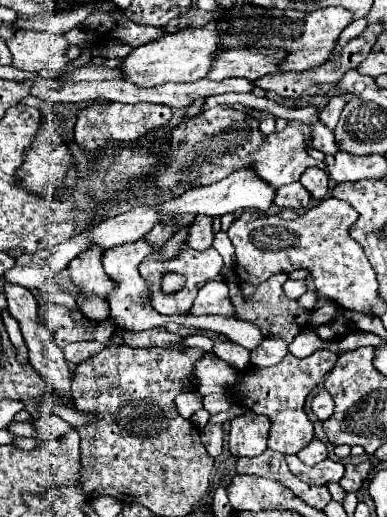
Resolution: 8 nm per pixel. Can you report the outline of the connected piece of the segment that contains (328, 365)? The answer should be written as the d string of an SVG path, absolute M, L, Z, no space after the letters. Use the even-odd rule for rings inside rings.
M318 349L304 359L298 359L292 353L288 353L280 363L272 367L256 367L252 363L244 369L232 367L232 371L238 377L236 383L232 385L232 399L238 405L248 407L254 413L266 415L272 421L272 429L268 437L268 447L272 451L280 451L284 455L296 455L304 445L308 445L308 441L312 441L314 429L312 429L312 421L304 411L304 403L306 397L318 387L318 383L334 367L336 359L338 355L334 351Z

